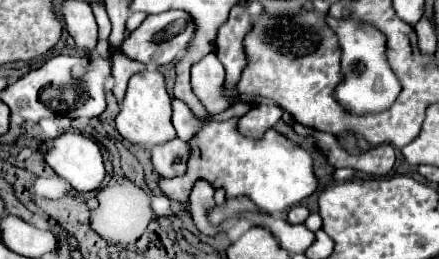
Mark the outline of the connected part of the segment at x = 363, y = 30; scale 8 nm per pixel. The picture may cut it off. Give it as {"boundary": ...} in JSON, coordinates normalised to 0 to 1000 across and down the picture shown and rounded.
{"boundary":[[[754,73],[749,97],[772,135],[777,174],[777,266],[786,290],[786,313],[763,344],[763,382],[795,421],[800,436],[859,436],[891,413],[891,398],[904,382],[913,328],[904,297],[895,290],[882,228],[877,228],[877,143],[818,81],[763,81]]]}

